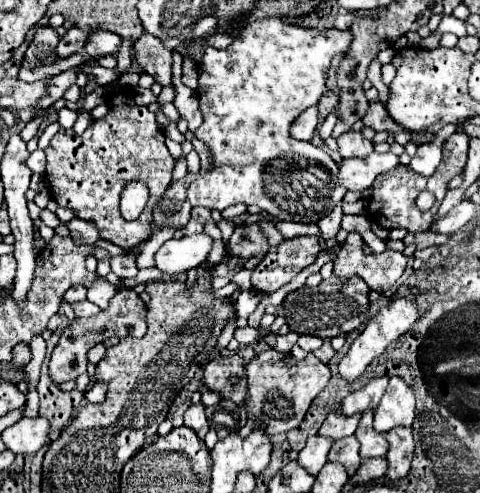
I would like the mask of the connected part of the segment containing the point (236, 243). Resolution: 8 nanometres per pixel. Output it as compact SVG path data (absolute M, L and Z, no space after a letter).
M259 222L237 226L229 238L227 250L231 256L247 260L251 256L263 256L269 250L269 242L259 228Z

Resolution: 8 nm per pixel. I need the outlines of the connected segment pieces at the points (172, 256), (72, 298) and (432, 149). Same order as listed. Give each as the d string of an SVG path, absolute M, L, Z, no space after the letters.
M193 234L183 238L171 238L155 254L157 268L165 274L183 274L201 266L211 250L211 238L207 234Z
M71 286L67 292L65 292L65 302L81 302L81 300L85 300L85 294L87 294L87 288L85 286Z
M435 138L431 144L421 144L417 154L411 158L411 168L421 176L431 176L441 162L441 148L445 140Z

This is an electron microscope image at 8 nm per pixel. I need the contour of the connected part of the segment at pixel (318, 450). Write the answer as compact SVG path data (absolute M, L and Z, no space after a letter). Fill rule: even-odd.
M311 436L305 444L305 448L299 452L299 464L309 472L309 474L317 474L325 462L327 462L327 454L331 450L333 440L331 438L323 438L323 436Z

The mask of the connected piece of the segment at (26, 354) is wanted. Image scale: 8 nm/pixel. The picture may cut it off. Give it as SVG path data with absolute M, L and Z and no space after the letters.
M17 344L13 348L13 362L15 366L25 366L31 360L31 350L27 344Z

